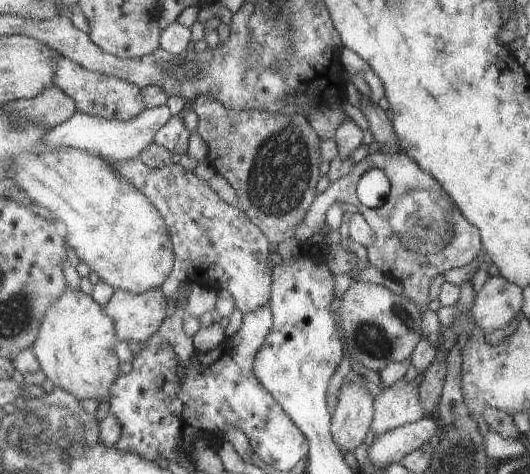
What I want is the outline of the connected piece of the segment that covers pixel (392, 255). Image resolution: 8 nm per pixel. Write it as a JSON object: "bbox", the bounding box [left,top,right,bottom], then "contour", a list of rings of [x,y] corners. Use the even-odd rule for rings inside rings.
{"bbox":[294,150,484,306],"contour":[[[378,150],[354,164],[349,175],[344,175],[315,196],[303,221],[294,231],[294,238],[306,245],[325,224],[326,210],[334,202],[347,202],[358,208],[357,212],[375,232],[374,242],[367,248],[366,260],[384,276],[402,284],[403,295],[416,305],[427,306],[430,303],[428,293],[434,276],[451,268],[462,268],[484,251],[479,230],[464,218],[440,183],[404,152],[382,153]],[[370,169],[383,170],[390,184],[387,203],[375,209],[364,206],[356,194],[358,181]]]}

